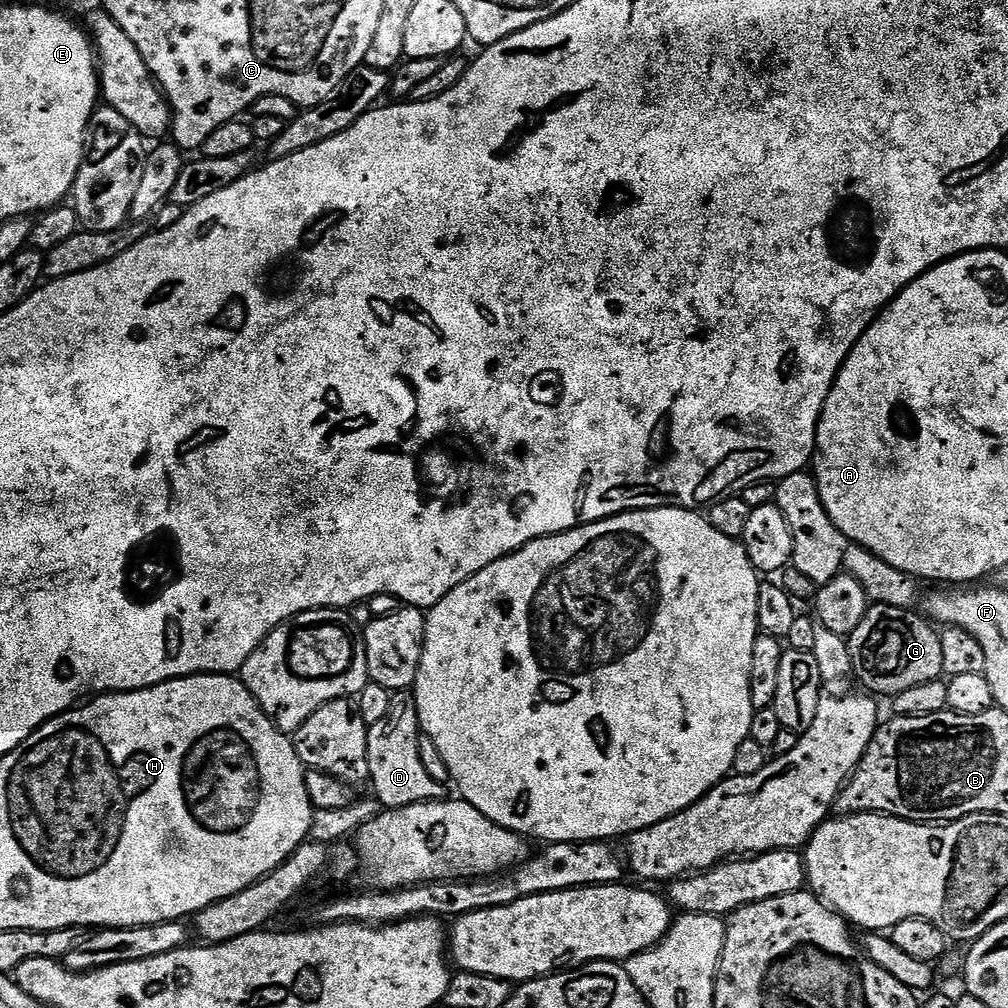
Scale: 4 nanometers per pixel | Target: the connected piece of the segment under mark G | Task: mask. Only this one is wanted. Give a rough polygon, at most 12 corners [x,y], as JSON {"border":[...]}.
{"border":[[872,604],[847,637],[851,671],[891,698],[944,676],[940,632]]}

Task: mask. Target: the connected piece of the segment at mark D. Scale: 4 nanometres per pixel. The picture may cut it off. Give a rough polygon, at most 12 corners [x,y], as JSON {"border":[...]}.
{"border":[[416,697],[368,725],[371,795],[385,809],[445,799],[418,754]]}

